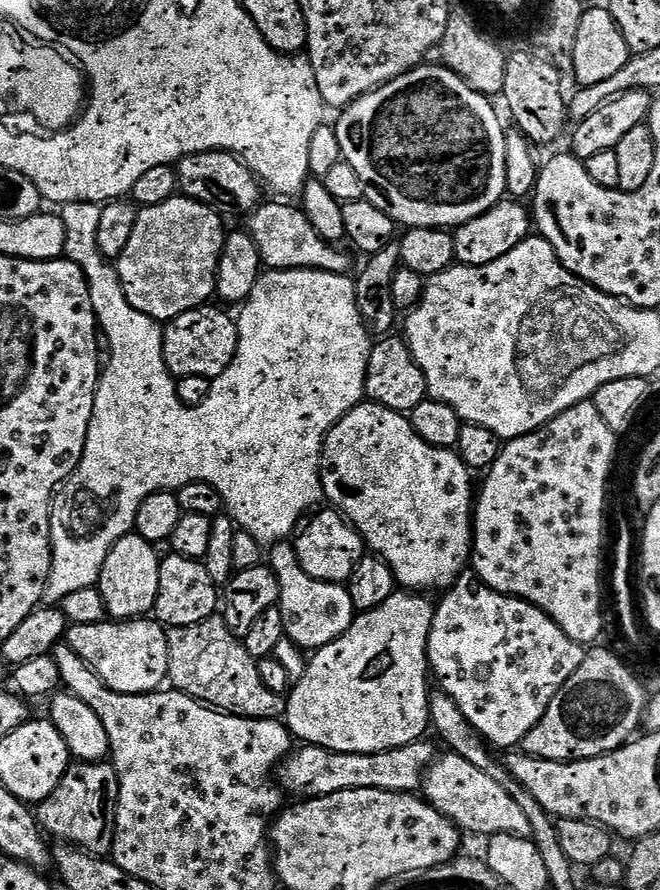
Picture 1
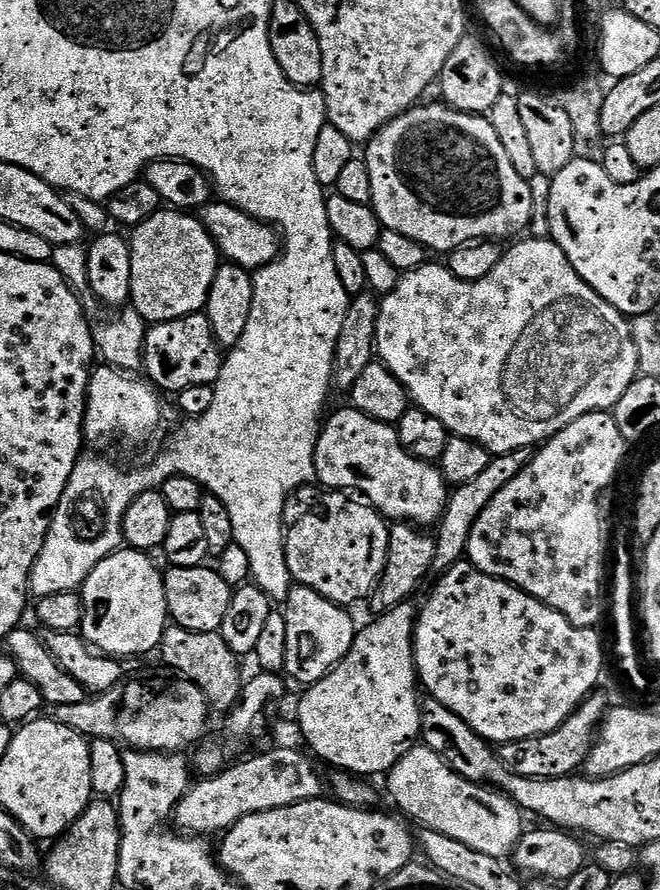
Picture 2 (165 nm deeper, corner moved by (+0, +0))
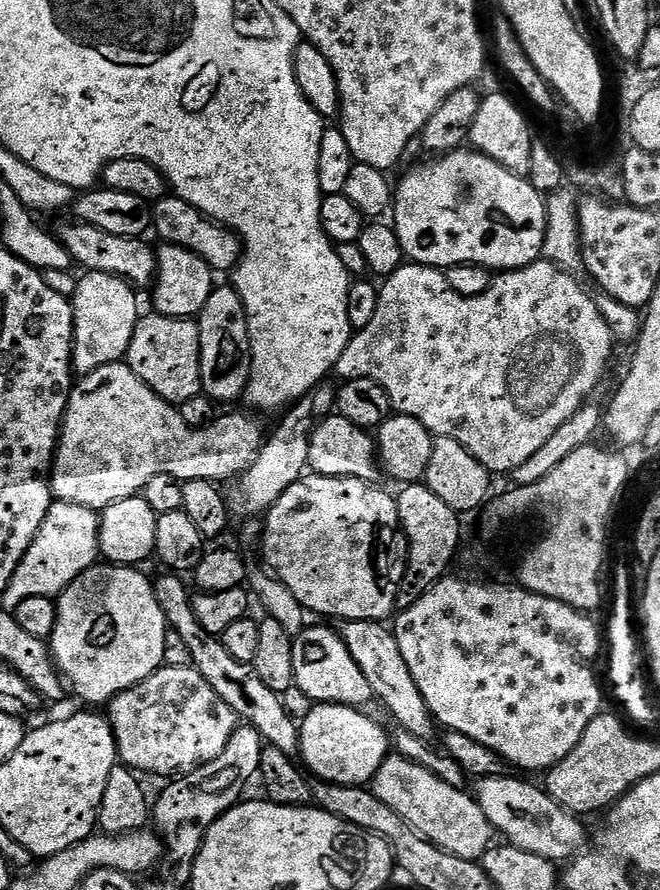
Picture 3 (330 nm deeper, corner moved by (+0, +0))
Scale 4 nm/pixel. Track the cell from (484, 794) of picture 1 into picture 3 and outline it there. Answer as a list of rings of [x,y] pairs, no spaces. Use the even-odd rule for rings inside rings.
[[[389,754],[384,759],[376,777],[370,781],[370,787],[376,796],[382,798],[390,810],[398,813],[429,842],[458,858],[479,861],[493,843],[494,829],[486,814],[482,814],[476,805],[475,799],[454,785],[455,783],[438,778],[421,764],[395,754]]]

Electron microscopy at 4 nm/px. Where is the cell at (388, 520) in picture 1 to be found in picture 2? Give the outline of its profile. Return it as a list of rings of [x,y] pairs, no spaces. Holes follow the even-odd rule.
[[[345,406],[330,416],[323,421],[320,436],[316,440],[316,480],[324,483],[328,490],[347,490],[359,494],[389,521],[417,526],[435,525],[444,515],[444,507],[447,506],[450,495],[450,485],[444,481],[439,467],[435,463],[411,456],[400,445],[400,433],[393,425],[378,422],[362,414],[357,408]]]

